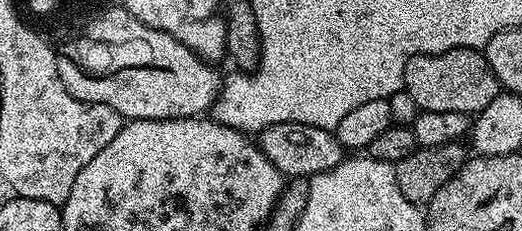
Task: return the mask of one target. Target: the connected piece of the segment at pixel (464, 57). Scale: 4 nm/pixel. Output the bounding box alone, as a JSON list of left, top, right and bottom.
[403,48,501,113]

